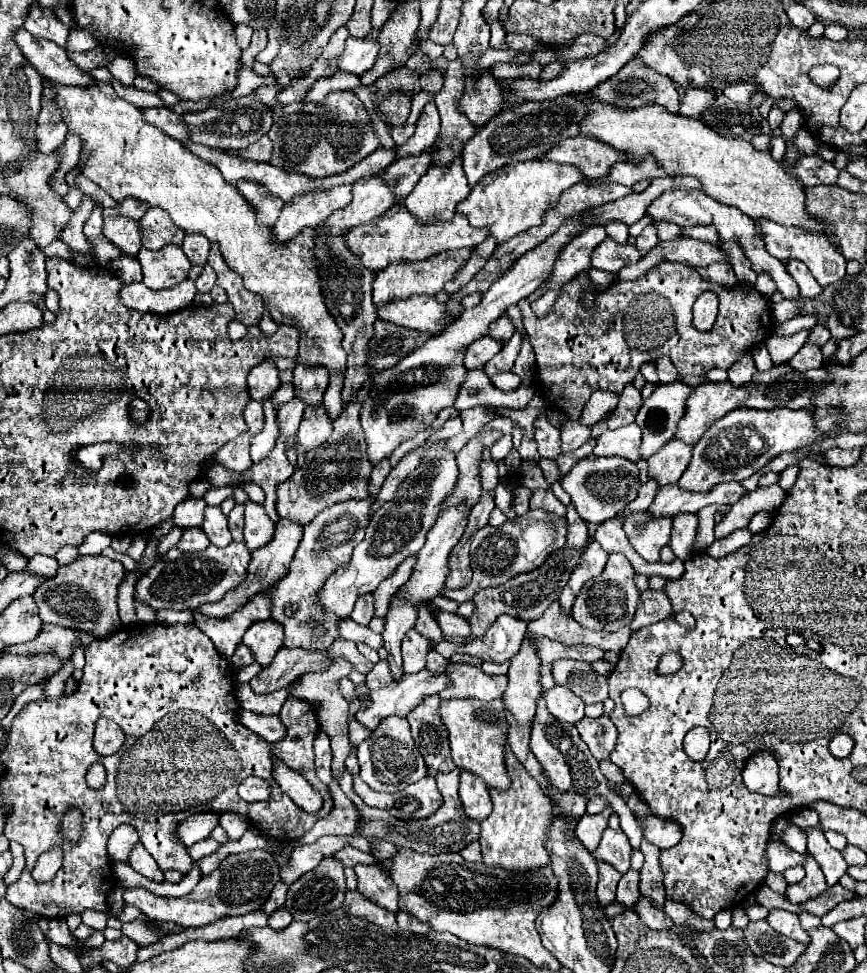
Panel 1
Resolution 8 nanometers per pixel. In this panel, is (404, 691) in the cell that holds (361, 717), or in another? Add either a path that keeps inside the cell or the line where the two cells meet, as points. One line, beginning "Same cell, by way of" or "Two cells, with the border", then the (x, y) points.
Same cell, by way of (382, 701)

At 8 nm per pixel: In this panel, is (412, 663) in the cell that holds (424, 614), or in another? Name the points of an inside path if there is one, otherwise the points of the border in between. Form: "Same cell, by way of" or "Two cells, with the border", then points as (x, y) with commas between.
Two cells, with the border (415, 628), (415, 630), (418, 631), (419, 634), (423, 635), (423, 638), (427, 638), (431, 646)

